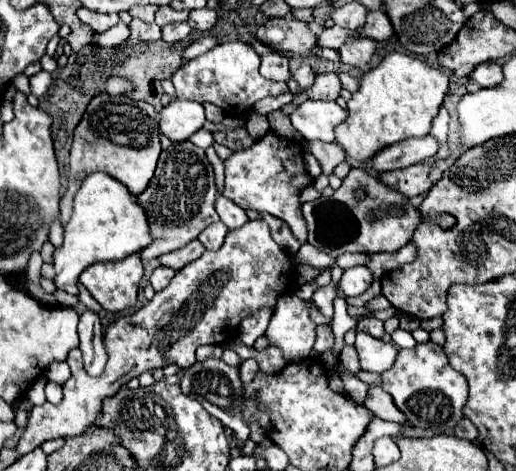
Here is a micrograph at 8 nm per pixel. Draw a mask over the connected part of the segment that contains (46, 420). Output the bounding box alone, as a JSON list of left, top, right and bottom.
[17,219,295,455]

